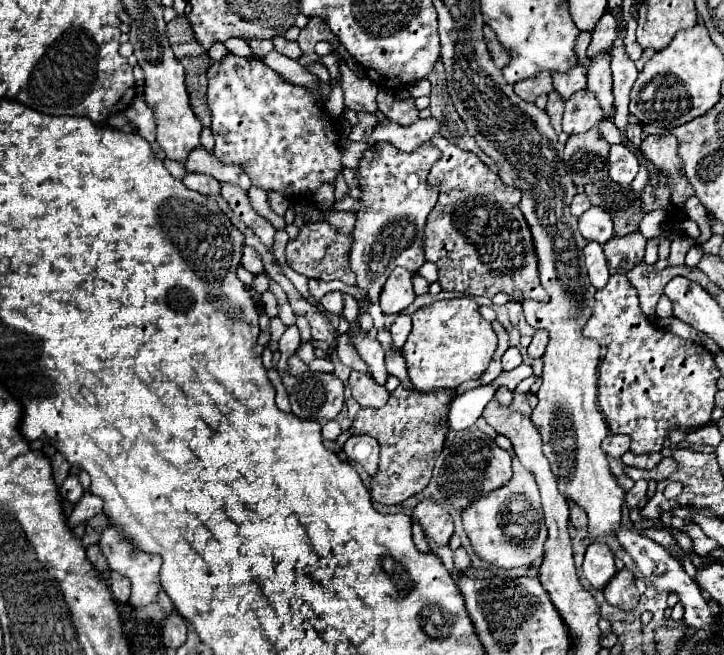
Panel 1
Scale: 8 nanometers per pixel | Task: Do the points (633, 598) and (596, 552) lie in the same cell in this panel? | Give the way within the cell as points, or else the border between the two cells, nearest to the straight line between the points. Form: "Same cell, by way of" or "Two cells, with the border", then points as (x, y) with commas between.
Two cells, with the border (602, 591), (611, 582), (611, 579), (614, 578), (615, 573), (617, 573), (618, 571)

